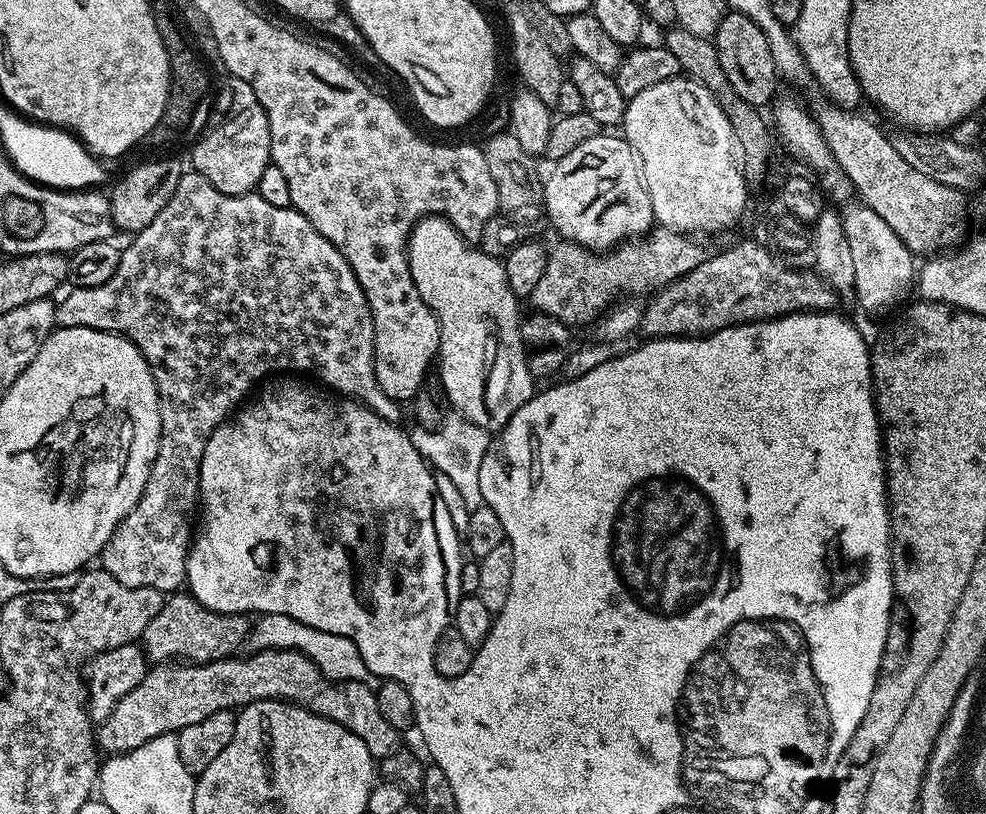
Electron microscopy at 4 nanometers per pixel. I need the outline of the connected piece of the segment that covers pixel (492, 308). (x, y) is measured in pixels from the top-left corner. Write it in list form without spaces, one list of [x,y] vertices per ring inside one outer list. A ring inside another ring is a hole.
[[[424,216],[408,236],[408,265],[414,286],[418,286],[418,294],[422,294],[422,302],[430,306],[440,323],[443,343],[438,353],[438,378],[448,395],[448,404],[456,407],[463,419],[474,422],[474,426],[489,434],[499,432],[534,394],[534,377],[528,369],[528,358],[520,337],[522,311],[516,305],[519,304],[518,297],[510,290],[510,282],[506,282],[503,263],[486,254],[483,248],[473,246],[446,217]],[[456,340],[480,341],[477,344],[459,344]]]

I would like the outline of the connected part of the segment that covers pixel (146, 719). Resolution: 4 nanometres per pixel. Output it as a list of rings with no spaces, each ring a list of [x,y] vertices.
[[[262,648],[251,654],[253,656],[233,654],[227,660],[211,660],[209,664],[164,662],[153,667],[146,674],[146,678],[142,678],[142,682],[138,682],[138,686],[134,686],[134,690],[130,690],[130,694],[126,694],[126,698],[122,698],[118,706],[114,706],[111,714],[95,729],[99,751],[104,754],[129,752],[142,746],[142,742],[150,742],[150,738],[179,734],[186,726],[194,726],[194,722],[202,722],[202,718],[210,714],[239,710],[259,700],[286,700],[289,704],[300,704],[314,714],[338,722],[365,742],[366,748],[375,760],[387,758],[399,749],[398,742],[401,736],[399,729],[390,725],[383,717],[382,710],[378,707],[375,689],[371,685],[329,680],[322,674],[322,670],[318,670],[318,666],[311,658],[293,648]]]

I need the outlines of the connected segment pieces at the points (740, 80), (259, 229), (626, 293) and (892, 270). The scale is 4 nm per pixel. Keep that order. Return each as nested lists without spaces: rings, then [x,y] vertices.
[[[725,11],[720,17],[714,43],[718,50],[718,62],[722,65],[722,74],[726,74],[726,82],[734,86],[734,94],[738,94],[738,98],[750,102],[750,106],[758,109],[763,109],[764,104],[771,105],[777,95],[778,73],[774,66],[774,54],[770,54],[766,34],[758,30],[758,22],[750,22],[746,14]]]
[[[188,170],[178,182],[178,190],[174,190],[174,198],[170,198],[170,202],[162,206],[158,218],[154,218],[154,222],[150,222],[141,232],[135,233],[131,240],[132,245],[129,248],[125,247],[120,253],[118,270],[114,270],[114,278],[110,278],[110,282],[102,286],[73,287],[72,293],[64,301],[56,304],[56,323],[62,328],[89,328],[113,332],[115,336],[124,336],[141,352],[150,366],[160,395],[158,454],[150,466],[150,478],[146,478],[142,498],[138,498],[134,510],[130,510],[130,514],[126,514],[126,518],[122,518],[122,522],[114,530],[114,534],[110,534],[106,546],[100,551],[98,560],[99,563],[104,563],[101,564],[103,571],[109,572],[111,576],[118,578],[118,582],[126,586],[153,588],[165,594],[172,594],[185,583],[184,571],[188,561],[188,550],[194,539],[194,517],[197,515],[200,499],[202,450],[206,450],[206,442],[210,434],[214,434],[216,427],[233,415],[234,409],[245,399],[243,396],[248,391],[251,393],[261,383],[259,380],[263,376],[268,376],[271,372],[286,367],[287,364],[308,364],[309,374],[317,376],[325,384],[323,385],[325,389],[333,388],[328,390],[374,409],[384,420],[399,421],[401,405],[391,400],[382,390],[382,386],[378,386],[374,364],[374,338],[376,337],[374,318],[354,270],[348,265],[346,258],[342,258],[339,250],[329,240],[322,238],[322,234],[318,234],[318,230],[314,230],[314,226],[310,226],[308,219],[295,208],[270,206],[270,202],[263,200],[259,194],[246,196],[222,194],[222,190],[218,190],[206,178],[202,178],[202,174]]]
[[[656,226],[643,239],[617,244],[601,254],[590,248],[581,248],[572,240],[557,239],[557,244],[548,248],[546,271],[542,273],[538,287],[532,291],[531,307],[569,326],[588,324],[607,313],[610,306],[621,298],[647,297],[690,274],[690,270],[706,259],[706,251],[696,240],[699,239]]]
[[[862,202],[855,203],[842,212],[846,242],[850,242],[854,258],[854,300],[860,303],[862,311],[872,316],[884,316],[891,308],[899,309],[909,299],[907,296],[911,292],[913,295],[918,268],[915,263],[912,265],[914,253],[906,247],[902,238],[898,238],[898,234],[894,234],[894,230],[890,230],[890,226],[886,226],[886,222],[874,214],[874,210]]]

